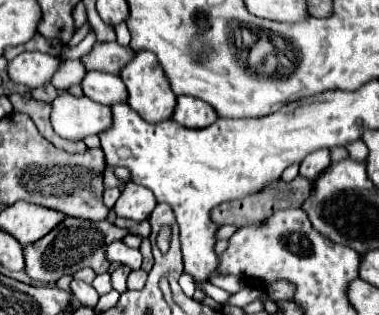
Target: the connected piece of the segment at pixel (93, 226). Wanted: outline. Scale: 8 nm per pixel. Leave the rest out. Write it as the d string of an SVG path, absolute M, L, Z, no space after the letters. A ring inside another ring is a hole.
M65 217L55 229L51 229L39 241L25 245L25 273L45 285L55 285L63 275L73 275L79 269L93 269L95 273L109 271L109 261L105 259L105 249L109 243L123 239L129 231L109 223L109 221L85 221L77 217Z

